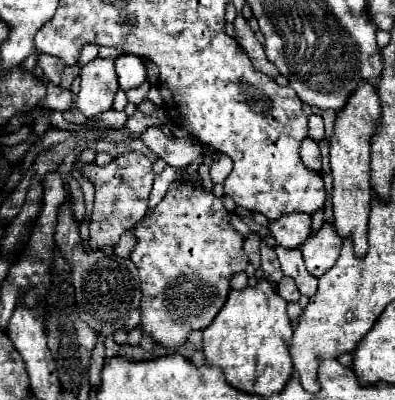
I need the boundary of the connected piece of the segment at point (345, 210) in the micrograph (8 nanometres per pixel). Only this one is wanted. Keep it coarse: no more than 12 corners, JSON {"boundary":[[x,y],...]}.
{"boundary":[[368,80],[336,112],[330,138],[334,226],[364,256],[370,132],[378,94]]}

